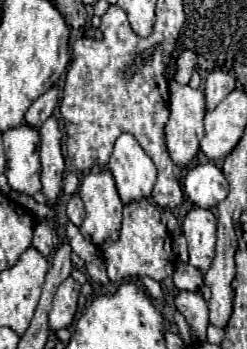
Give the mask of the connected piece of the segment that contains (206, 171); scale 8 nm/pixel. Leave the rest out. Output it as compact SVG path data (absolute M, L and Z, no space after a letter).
M214 163L192 167L184 179L184 187L194 205L204 209L216 207L228 195L228 181L222 169Z

